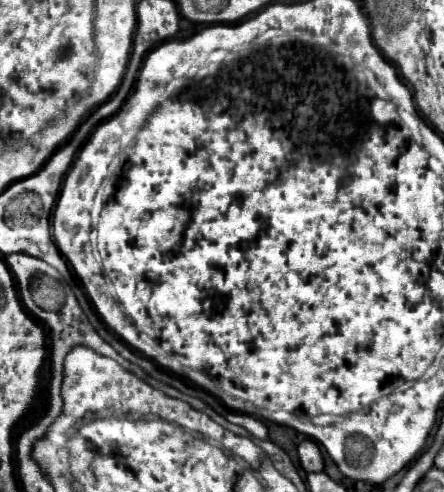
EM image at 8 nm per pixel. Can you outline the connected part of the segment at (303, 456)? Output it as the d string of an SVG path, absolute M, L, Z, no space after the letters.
M306 439L298 445L298 457L300 457L300 465L304 467L306 473L324 471L324 459L322 459L320 447L312 439Z

